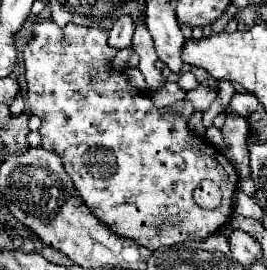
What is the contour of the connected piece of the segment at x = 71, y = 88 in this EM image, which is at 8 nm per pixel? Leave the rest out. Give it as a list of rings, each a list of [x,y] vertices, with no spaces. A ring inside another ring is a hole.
[[[51,19],[47,21],[39,21],[33,25],[33,37],[29,39],[29,43],[23,49],[23,65],[25,65],[25,79],[27,79],[27,103],[29,103],[29,111],[33,115],[41,117],[41,147],[59,155],[63,159],[63,167],[65,171],[71,175],[75,189],[79,191],[81,199],[87,203],[87,207],[93,211],[93,215],[97,219],[101,219],[101,223],[107,223],[111,227],[111,231],[115,235],[133,239],[135,243],[147,247],[149,251],[155,251],[161,245],[175,245],[175,243],[183,243],[185,239],[207,239],[209,235],[217,233],[219,229],[227,227],[231,223],[231,215],[233,215],[233,193],[239,185],[239,175],[235,171],[235,167],[231,165],[231,161],[219,151],[215,149],[207,139],[205,143],[199,137],[193,137],[193,133],[187,127],[187,121],[193,113],[193,105],[189,101],[177,101],[175,113],[171,115],[169,111],[161,111],[153,105],[153,101],[149,99],[149,95],[141,93],[139,89],[135,89],[133,85],[127,83],[125,75],[119,71],[111,71],[109,69],[109,61],[117,55],[117,49],[113,51],[113,47],[107,45],[107,31],[103,29],[91,29],[91,27],[77,27],[77,25],[67,25],[67,27],[57,27]],[[203,179],[211,179],[215,181],[221,191],[223,191],[223,201],[217,209],[201,209],[195,201],[193,201],[193,189],[203,181]]]

